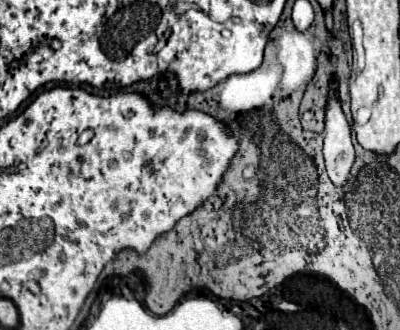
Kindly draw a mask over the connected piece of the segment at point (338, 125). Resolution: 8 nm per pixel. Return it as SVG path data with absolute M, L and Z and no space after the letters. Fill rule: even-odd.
M334 77L330 79L328 89L324 115L324 159L328 177L334 185L342 187L348 181L348 173L354 163L354 145L350 139L350 125L338 97L338 81Z

